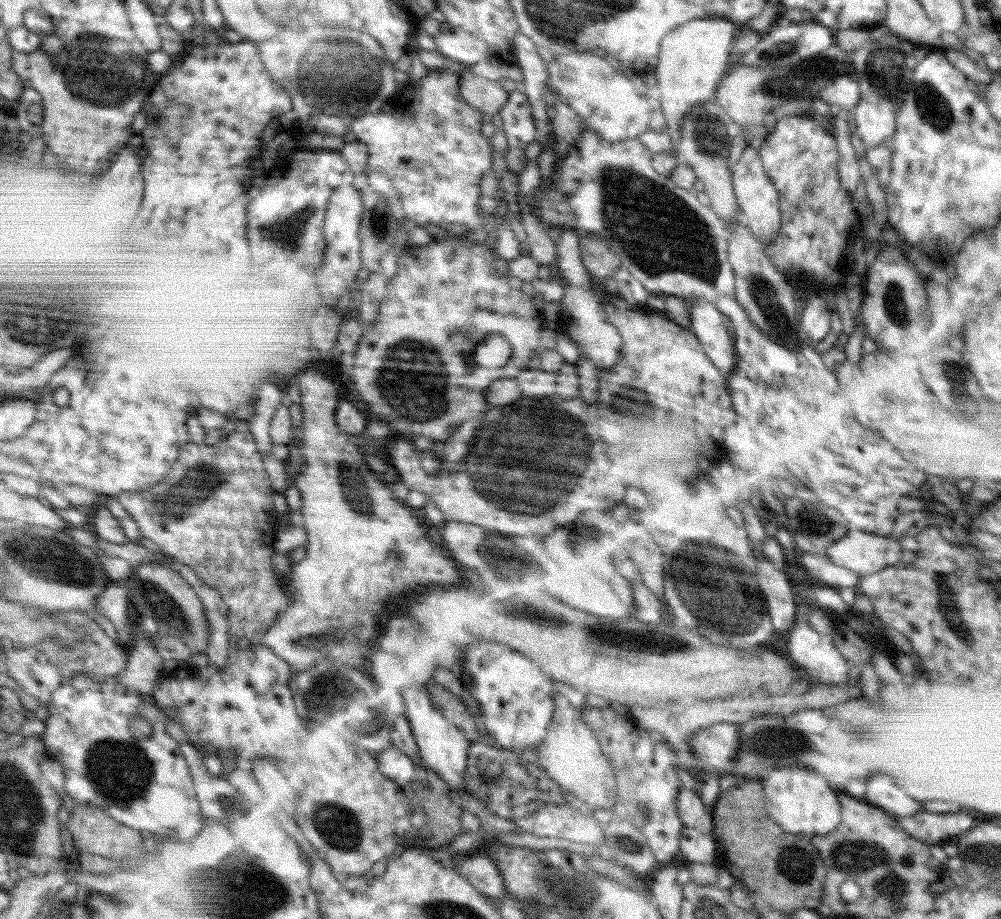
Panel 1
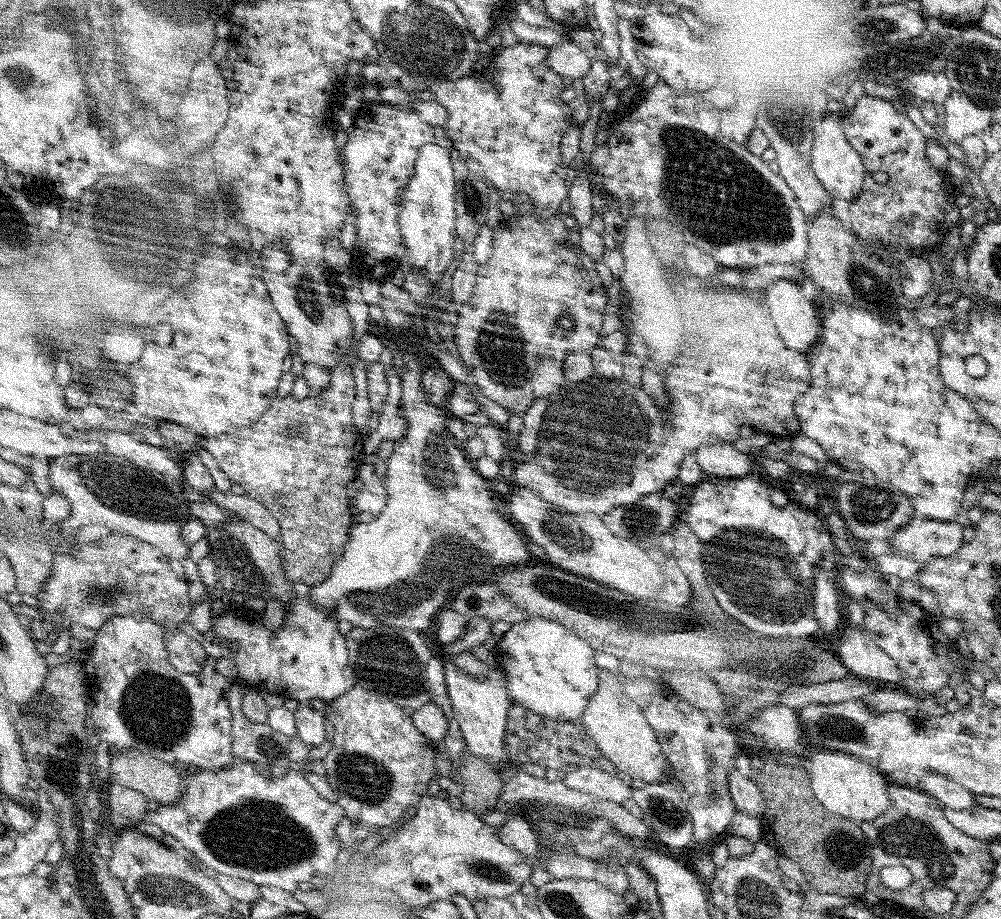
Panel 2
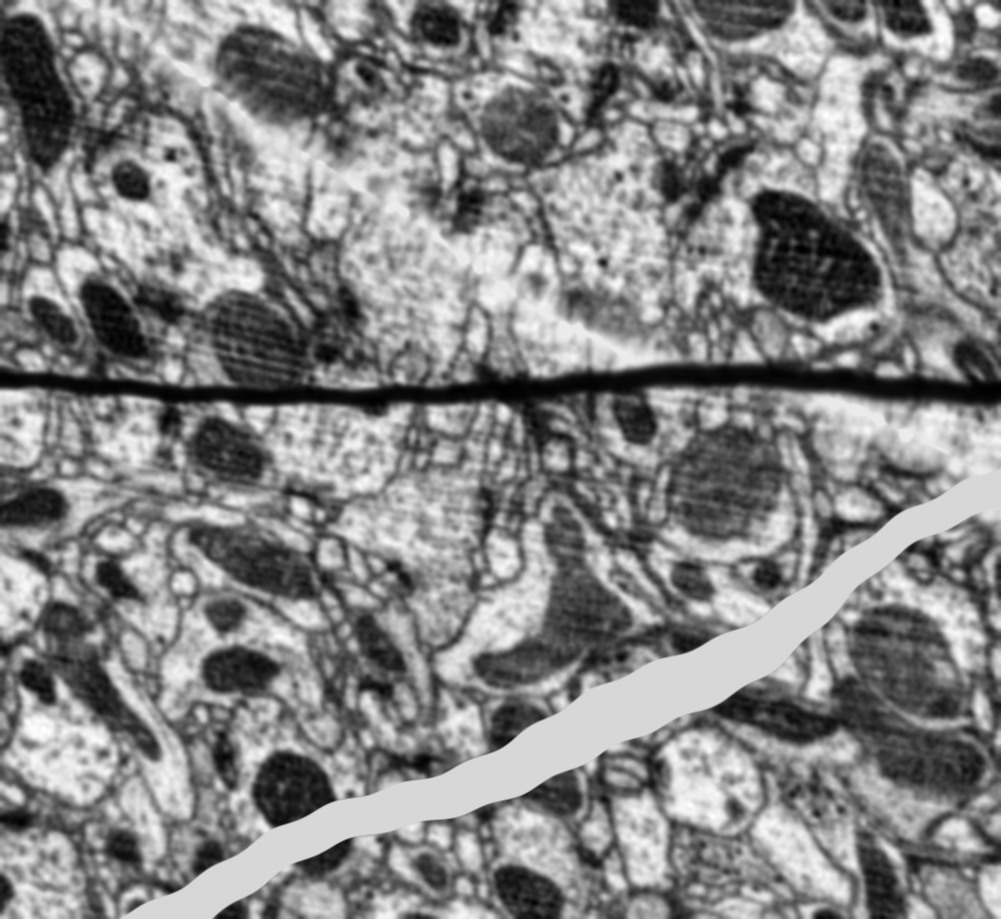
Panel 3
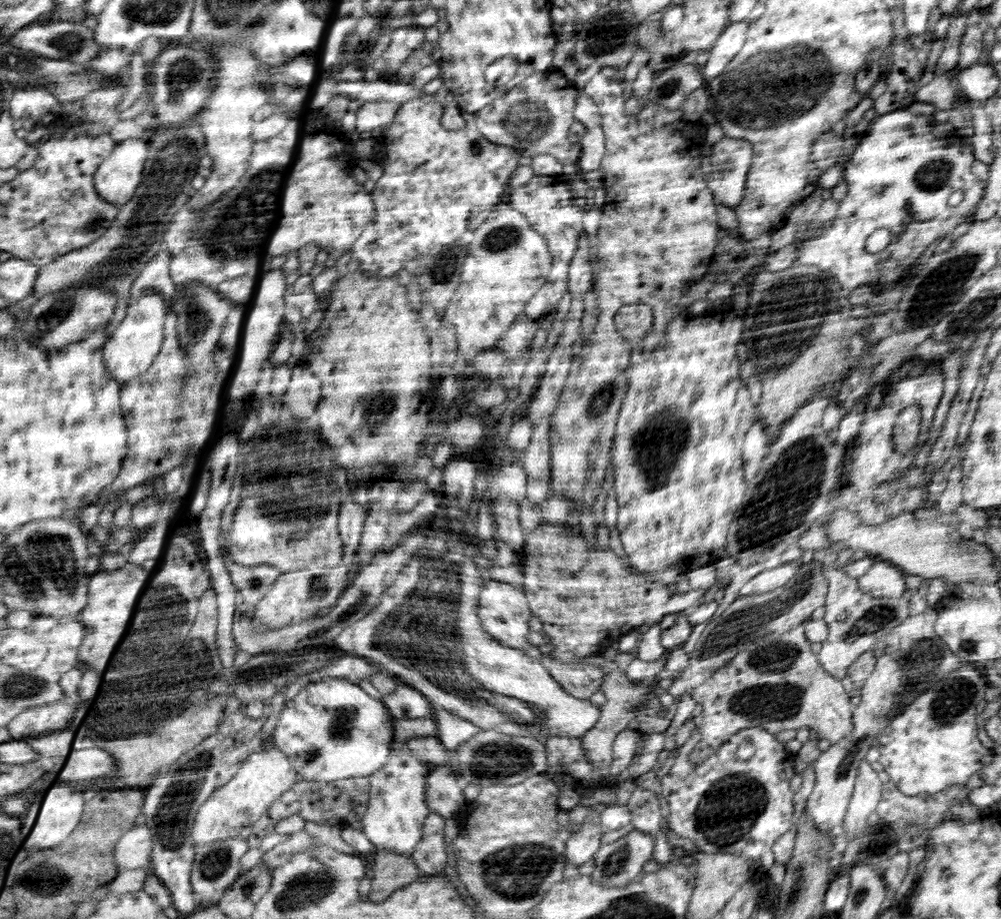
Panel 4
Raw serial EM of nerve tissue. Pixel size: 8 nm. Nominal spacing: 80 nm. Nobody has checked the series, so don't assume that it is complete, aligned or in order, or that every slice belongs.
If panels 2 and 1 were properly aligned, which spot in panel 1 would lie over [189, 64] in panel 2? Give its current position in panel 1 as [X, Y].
[113, 147]

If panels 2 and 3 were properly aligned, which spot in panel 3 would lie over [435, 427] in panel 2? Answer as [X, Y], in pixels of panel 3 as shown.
[564, 487]

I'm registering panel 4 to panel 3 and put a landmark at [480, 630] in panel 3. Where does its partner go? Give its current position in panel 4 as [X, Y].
[537, 683]

